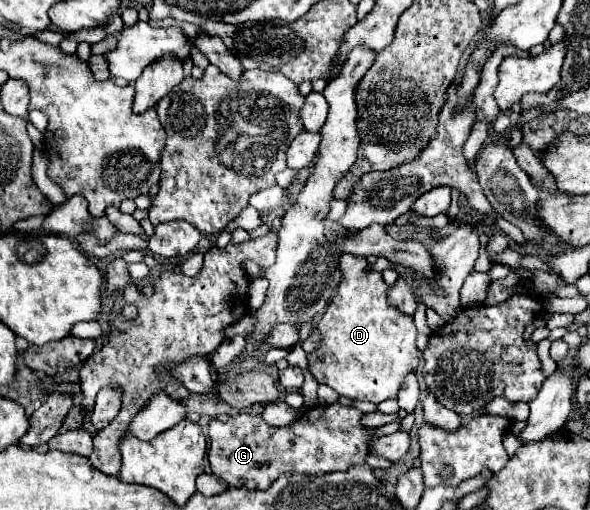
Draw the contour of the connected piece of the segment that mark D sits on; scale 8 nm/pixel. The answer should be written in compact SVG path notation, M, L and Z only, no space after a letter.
M343 254L341 272L343 282L337 286L327 310L317 322L323 342L317 352L309 354L311 374L319 384L327 384L347 398L359 398L373 404L397 398L403 378L419 364L413 316L407 316L389 304L389 284L385 284L381 272L367 272L365 258Z

